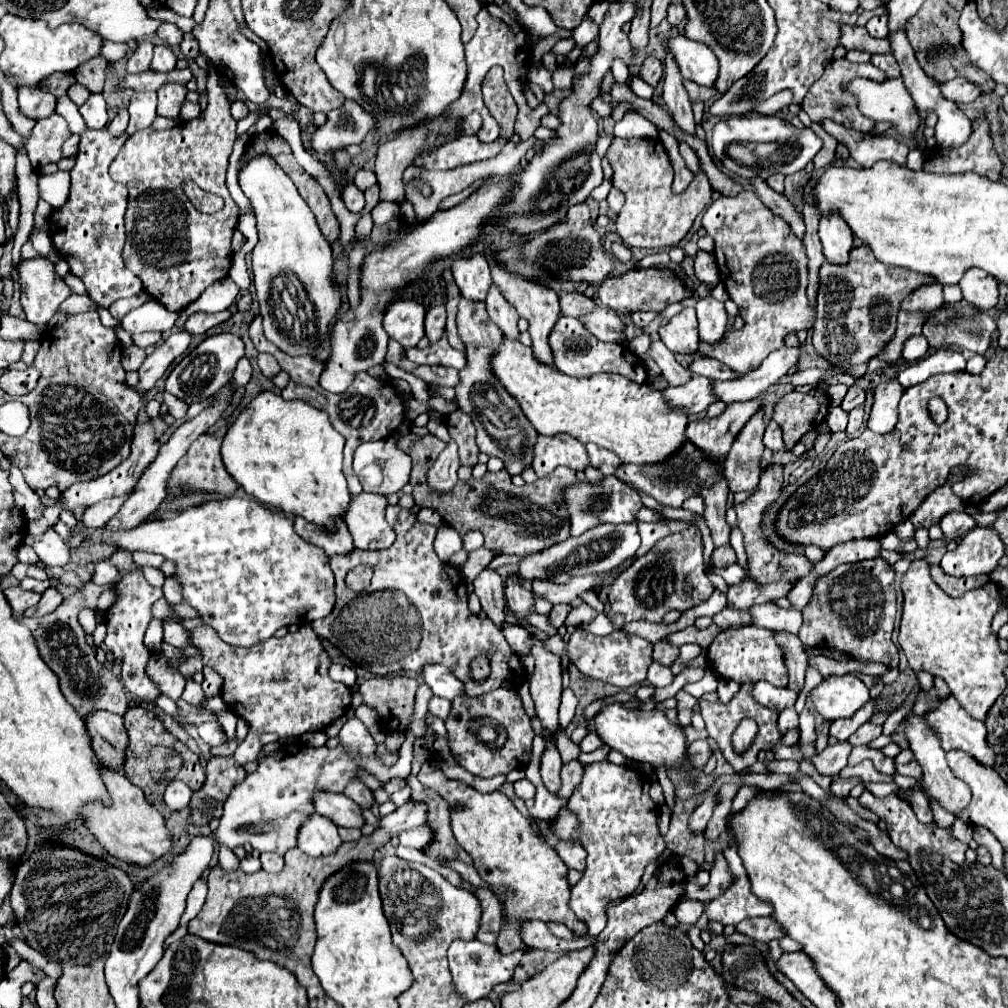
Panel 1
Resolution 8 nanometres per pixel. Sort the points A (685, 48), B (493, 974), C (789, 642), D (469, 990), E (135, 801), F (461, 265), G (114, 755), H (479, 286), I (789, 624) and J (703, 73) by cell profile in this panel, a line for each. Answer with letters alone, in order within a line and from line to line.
A J
B D
C
E
F H
G
I

